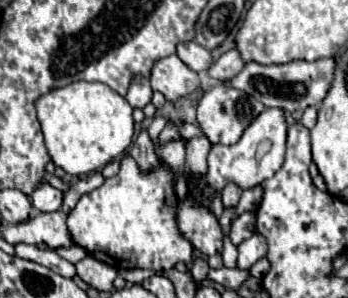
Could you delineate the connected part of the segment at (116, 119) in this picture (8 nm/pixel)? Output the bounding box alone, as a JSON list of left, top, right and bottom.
[35,81,133,177]

